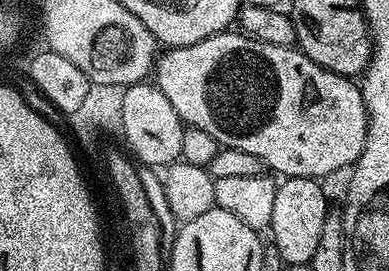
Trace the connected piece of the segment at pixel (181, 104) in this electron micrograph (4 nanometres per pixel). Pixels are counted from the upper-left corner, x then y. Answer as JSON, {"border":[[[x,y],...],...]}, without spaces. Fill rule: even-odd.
{"border":[[[224,31],[213,35],[209,39],[201,39],[201,43],[193,43],[176,49],[168,48],[164,53],[167,54],[164,57],[162,54],[158,58],[153,70],[153,81],[154,84],[159,86],[159,90],[163,92],[165,99],[169,99],[169,103],[173,103],[173,111],[177,111],[177,115],[183,121],[184,126],[194,127],[213,135],[213,139],[217,139],[217,143],[222,148],[249,151],[249,155],[253,155],[258,161],[263,162],[272,174],[278,175],[280,178],[314,177],[324,179],[323,177],[337,172],[338,169],[345,168],[344,170],[346,170],[348,167],[354,166],[356,159],[365,147],[368,115],[363,102],[362,88],[352,78],[342,77],[333,71],[323,69],[317,63],[313,63],[313,59],[306,57],[303,50],[298,47],[289,45],[273,47],[273,43],[261,43],[261,39],[248,37],[242,31]]]}

